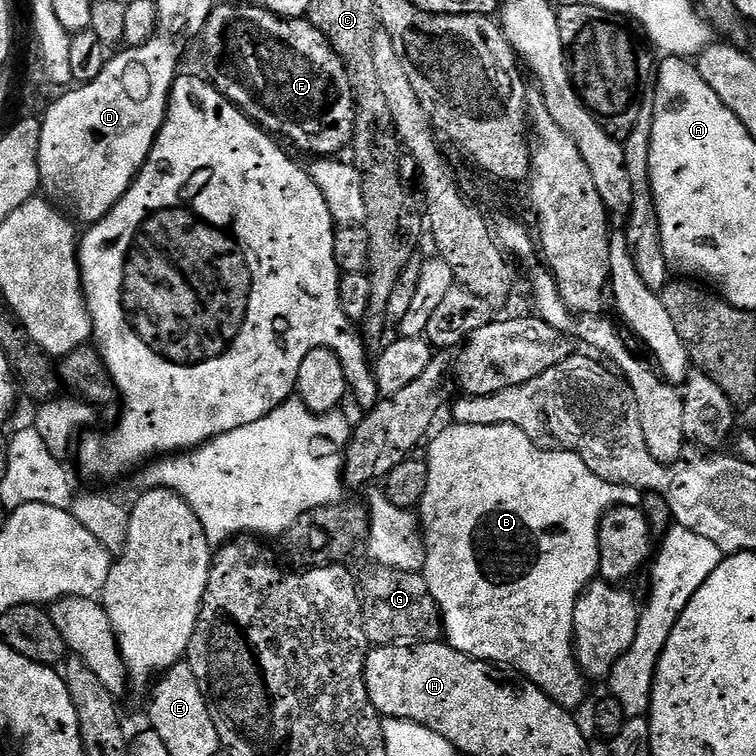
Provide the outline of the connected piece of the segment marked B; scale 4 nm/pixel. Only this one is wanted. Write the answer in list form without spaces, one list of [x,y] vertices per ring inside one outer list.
[[[452,424],[440,433],[437,431],[431,437],[432,445],[426,449],[428,457],[428,469],[430,478],[426,486],[426,494],[422,498],[418,515],[420,524],[424,527],[424,548],[420,548],[420,524],[415,520],[415,515],[406,514],[403,508],[384,506],[380,516],[372,516],[372,538],[370,552],[374,557],[380,556],[379,563],[384,566],[402,566],[407,572],[420,572],[428,584],[432,585],[432,593],[436,599],[436,605],[440,607],[442,632],[446,642],[462,654],[474,657],[475,660],[487,660],[501,666],[511,666],[523,676],[545,692],[550,699],[558,702],[563,708],[576,710],[576,707],[584,700],[584,683],[586,677],[580,671],[580,665],[576,663],[574,651],[574,637],[572,635],[572,615],[574,606],[578,602],[582,586],[587,586],[597,579],[600,566],[600,547],[598,546],[598,532],[600,530],[600,518],[609,508],[617,506],[637,507],[641,503],[642,493],[639,488],[631,488],[625,484],[611,484],[598,474],[594,474],[582,462],[582,458],[573,452],[553,450],[548,446],[541,446],[537,441],[530,439],[522,430],[518,430],[509,424],[498,426],[462,426]]]

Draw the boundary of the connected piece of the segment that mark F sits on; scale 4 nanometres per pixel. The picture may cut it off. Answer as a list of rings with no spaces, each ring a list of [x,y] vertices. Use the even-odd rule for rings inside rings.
[[[220,4],[213,7],[210,18],[206,22],[202,33],[204,40],[204,64],[208,67],[207,79],[231,102],[235,108],[240,109],[253,124],[259,124],[265,132],[275,134],[277,137],[285,136],[292,144],[297,144],[304,152],[313,152],[316,158],[332,158],[340,151],[347,149],[352,142],[352,135],[356,129],[356,95],[352,93],[352,83],[348,77],[348,71],[344,68],[344,61],[339,54],[328,45],[324,35],[315,28],[306,18],[298,20],[284,20],[281,16],[275,16],[263,6],[257,8],[243,8],[240,4]]]

